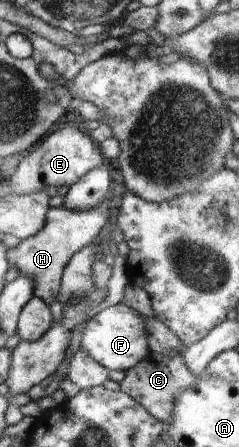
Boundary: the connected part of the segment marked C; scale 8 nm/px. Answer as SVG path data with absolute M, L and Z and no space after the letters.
M184 348L176 349L170 354L156 354L150 353L143 360L140 360L138 364L131 367L127 372L124 380L121 384L121 391L127 393L136 403L144 406L144 409L148 410L150 415L153 415L156 419L159 419L162 423L169 424L172 419L175 399L186 388L190 387L194 383L195 375L188 369L185 364L183 354Z

